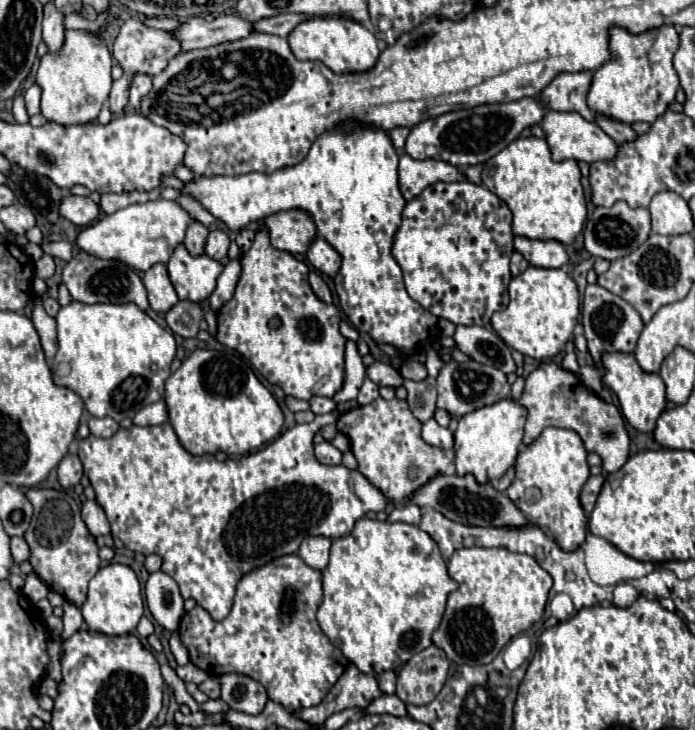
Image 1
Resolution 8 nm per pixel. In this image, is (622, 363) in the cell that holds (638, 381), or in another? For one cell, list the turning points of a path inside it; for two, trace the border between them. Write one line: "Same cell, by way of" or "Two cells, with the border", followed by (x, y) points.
Same cell, by way of (639, 380)

